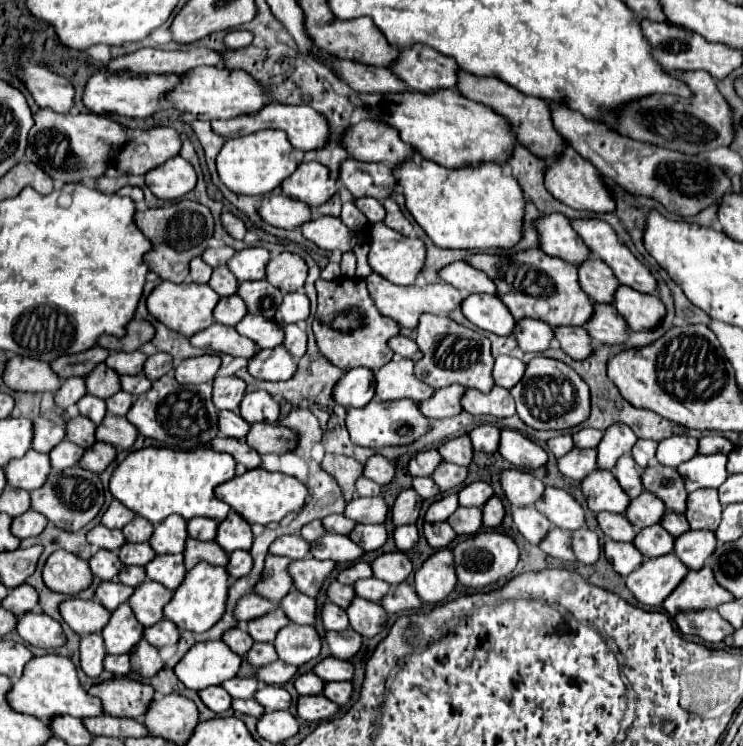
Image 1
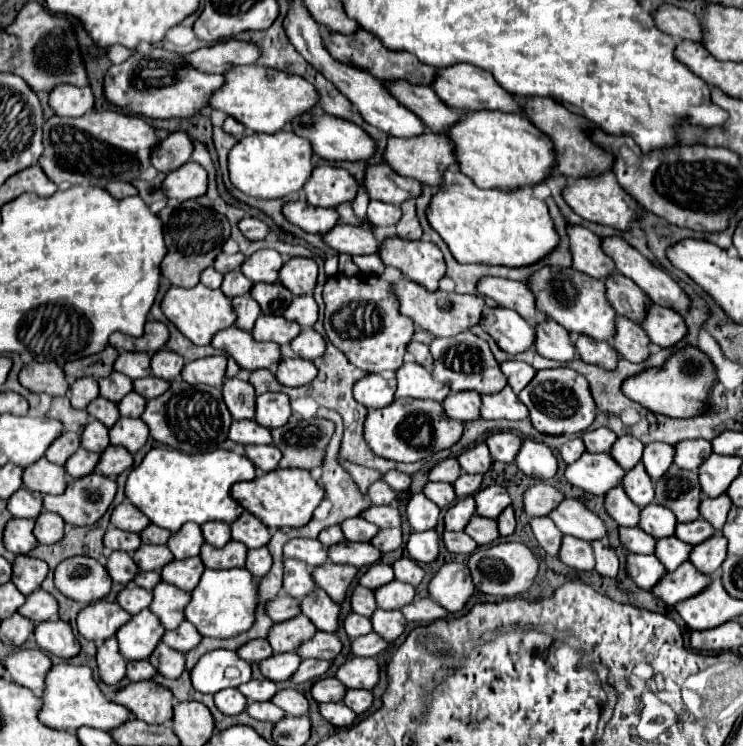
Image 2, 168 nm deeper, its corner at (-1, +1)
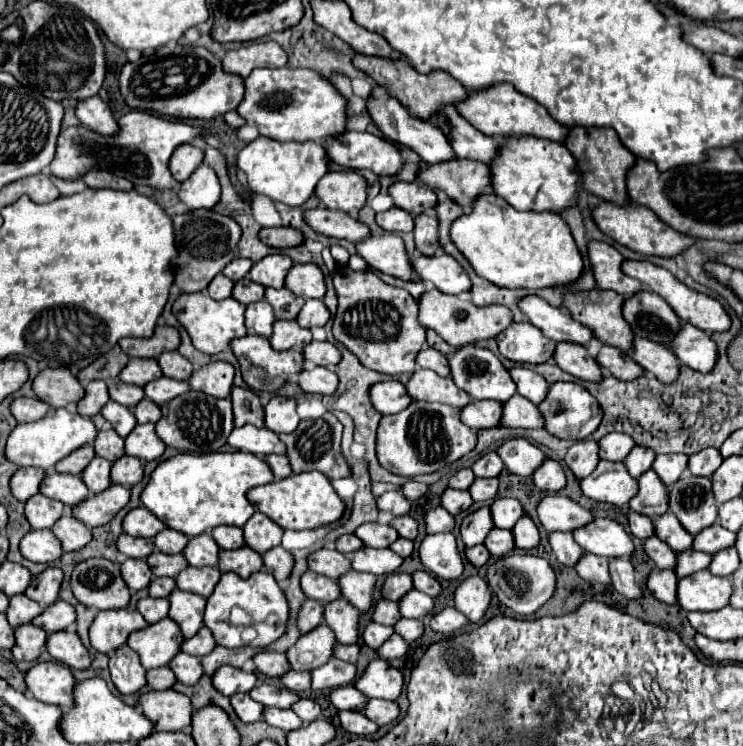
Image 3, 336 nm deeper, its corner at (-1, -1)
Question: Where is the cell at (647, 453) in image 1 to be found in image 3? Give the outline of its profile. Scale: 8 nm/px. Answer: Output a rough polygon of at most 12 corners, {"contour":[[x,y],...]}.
{"contour":[[660,454],[654,472],[666,486],[688,468],[686,454]]}

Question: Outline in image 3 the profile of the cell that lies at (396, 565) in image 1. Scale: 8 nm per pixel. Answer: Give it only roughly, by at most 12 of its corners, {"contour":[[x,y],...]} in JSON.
{"contour":[[418,570],[412,574],[414,588],[438,598],[440,582],[432,574]]}

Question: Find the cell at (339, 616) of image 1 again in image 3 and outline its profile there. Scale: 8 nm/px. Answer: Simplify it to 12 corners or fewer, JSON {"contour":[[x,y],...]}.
{"contour":[[372,622],[362,638],[378,650],[392,634],[392,626]]}

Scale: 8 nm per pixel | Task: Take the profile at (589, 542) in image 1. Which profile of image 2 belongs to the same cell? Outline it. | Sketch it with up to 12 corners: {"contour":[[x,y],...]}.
{"contour":[[608,540],[590,542],[596,572],[614,578],[620,562]]}

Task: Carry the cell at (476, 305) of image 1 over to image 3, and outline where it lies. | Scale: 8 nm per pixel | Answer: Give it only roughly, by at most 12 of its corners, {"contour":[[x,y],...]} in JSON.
{"contour":[[530,322],[496,336],[500,354],[520,364],[552,360],[556,342]]}

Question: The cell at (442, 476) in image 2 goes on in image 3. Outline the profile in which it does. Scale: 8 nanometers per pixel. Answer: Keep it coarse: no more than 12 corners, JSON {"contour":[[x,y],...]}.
{"contour":[[470,468],[458,470],[450,478],[450,488],[468,490],[476,480]]}

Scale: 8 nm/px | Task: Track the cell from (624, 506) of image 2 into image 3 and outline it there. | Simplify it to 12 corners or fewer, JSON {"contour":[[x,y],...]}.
{"contour":[[628,514],[630,532],[638,540],[654,536],[654,524],[646,516]]}

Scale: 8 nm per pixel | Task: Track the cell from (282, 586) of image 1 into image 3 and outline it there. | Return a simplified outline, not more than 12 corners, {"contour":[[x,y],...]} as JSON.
{"contour":[[310,570],[302,576],[308,598],[334,602],[342,596],[336,580]]}

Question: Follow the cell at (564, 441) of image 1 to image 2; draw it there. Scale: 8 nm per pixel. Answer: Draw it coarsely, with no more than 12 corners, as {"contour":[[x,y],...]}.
{"contour":[[572,438],[560,448],[566,464],[572,464],[584,452],[584,442]]}

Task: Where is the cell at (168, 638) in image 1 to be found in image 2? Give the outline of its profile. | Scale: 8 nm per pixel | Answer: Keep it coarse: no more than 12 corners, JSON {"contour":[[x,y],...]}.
{"contour":[[186,620],[162,642],[178,652],[192,650],[202,636]]}

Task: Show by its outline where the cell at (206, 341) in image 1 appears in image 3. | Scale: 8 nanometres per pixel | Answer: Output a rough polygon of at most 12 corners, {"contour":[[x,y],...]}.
{"contour":[[264,336],[236,338],[244,382],[276,394],[302,372],[302,350],[276,352]]}

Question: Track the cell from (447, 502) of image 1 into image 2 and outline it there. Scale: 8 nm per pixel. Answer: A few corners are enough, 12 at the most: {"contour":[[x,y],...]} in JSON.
{"contour":[[474,498],[448,508],[444,528],[460,532],[474,514]]}

